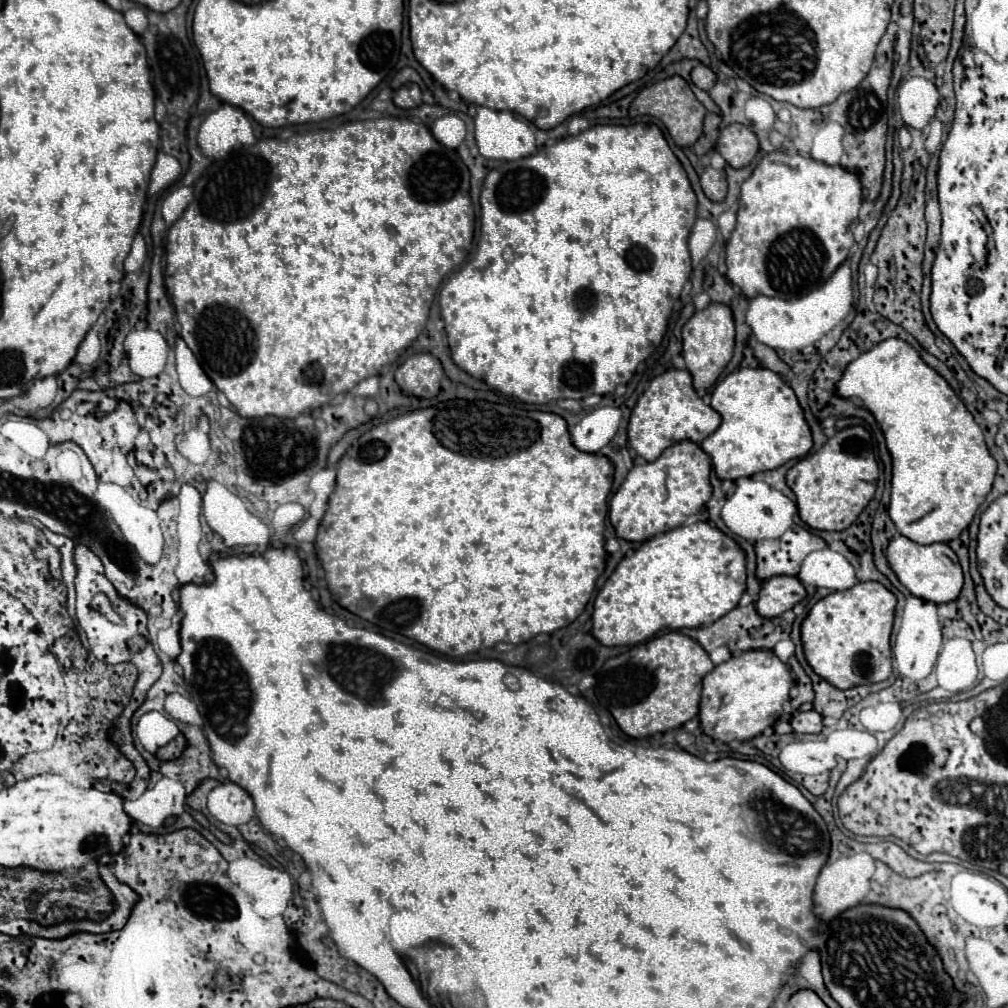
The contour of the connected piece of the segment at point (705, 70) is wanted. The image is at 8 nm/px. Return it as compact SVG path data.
M698 65L692 69L692 81L696 87L708 91L716 83L716 73L706 65Z

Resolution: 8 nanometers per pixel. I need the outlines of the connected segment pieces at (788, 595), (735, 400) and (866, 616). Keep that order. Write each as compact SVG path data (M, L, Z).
M778 575L762 585L756 609L762 617L778 617L800 603L804 597L806 589L798 577Z
M744 367L728 373L712 393L712 409L722 415L722 425L702 441L720 479L750 477L776 469L790 459L804 457L812 447L812 433L796 393L780 373L764 367Z
M878 581L856 583L852 589L836 591L820 599L802 623L804 655L812 669L838 689L886 681L892 675L890 631L894 607L894 593Z

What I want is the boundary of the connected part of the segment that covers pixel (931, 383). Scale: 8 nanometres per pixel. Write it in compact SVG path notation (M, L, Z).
M886 339L846 367L842 379L838 381L838 395L862 399L886 435L886 445L892 455L892 493L888 513L898 533L922 545L958 539L972 523L976 509L984 503L992 489L996 461L988 453L982 429L954 389L922 361L910 343L902 339Z

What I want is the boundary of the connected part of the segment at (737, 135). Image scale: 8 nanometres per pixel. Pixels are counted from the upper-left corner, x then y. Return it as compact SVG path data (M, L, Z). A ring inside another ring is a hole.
M732 123L722 129L718 147L720 155L728 161L730 167L746 167L758 153L758 137L746 125Z

